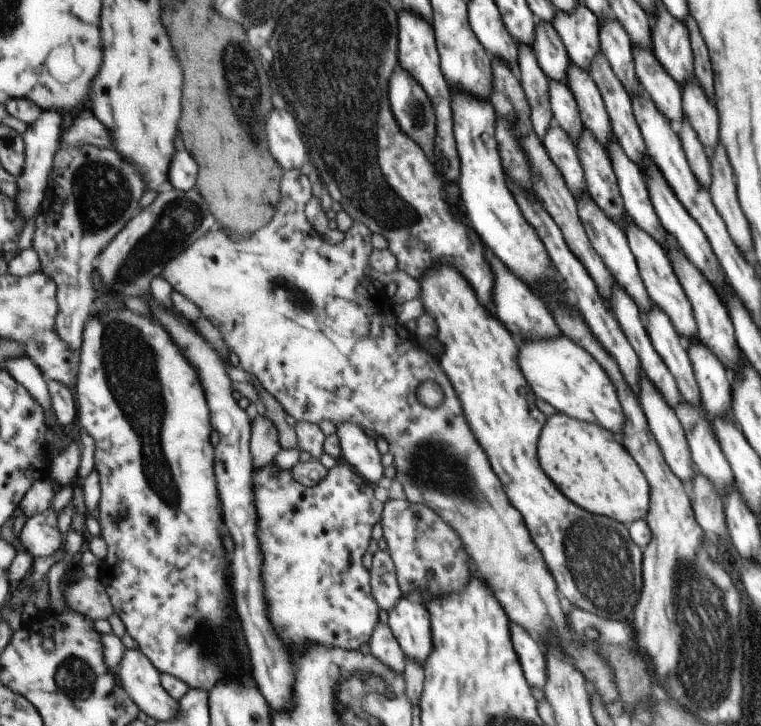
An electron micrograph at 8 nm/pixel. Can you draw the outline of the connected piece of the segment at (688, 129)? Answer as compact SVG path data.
M685 115L682 116L682 121L676 131L679 134L680 142L683 144L683 150L692 173L707 189L711 180L708 158L704 153L703 145L697 138L697 133Z

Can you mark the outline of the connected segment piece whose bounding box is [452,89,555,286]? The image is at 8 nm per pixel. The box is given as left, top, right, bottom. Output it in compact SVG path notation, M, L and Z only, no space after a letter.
M455 89L452 95L456 143L461 152L461 166L463 166L463 176L459 185L463 190L464 206L467 208L473 228L481 234L485 244L505 262L505 266L509 266L513 274L521 274L521 278L525 278L529 286L533 286L535 280L553 278L555 272L543 250L544 245L521 214L520 207L516 205L509 190L507 172L496 139L498 121L496 107L489 99L478 97L469 91Z

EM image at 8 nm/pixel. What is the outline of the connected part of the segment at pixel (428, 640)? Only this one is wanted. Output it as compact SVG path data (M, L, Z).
M403 596L395 610L388 615L388 624L408 660L425 666L434 649L430 610Z

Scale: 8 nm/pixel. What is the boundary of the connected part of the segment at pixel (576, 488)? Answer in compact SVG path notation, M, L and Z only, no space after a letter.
M556 412L548 416L545 434L539 434L537 460L541 470L561 486L561 494L591 514L615 519L625 526L645 518L647 481L637 463L609 429Z

